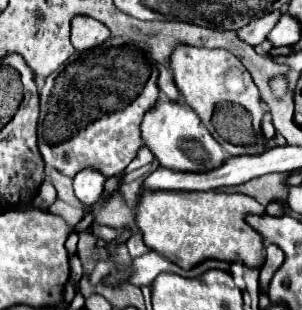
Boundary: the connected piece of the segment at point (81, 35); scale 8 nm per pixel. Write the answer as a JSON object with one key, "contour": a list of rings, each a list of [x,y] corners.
{"contour":[[[74,16],[72,18],[72,44],[76,50],[88,50],[100,46],[110,36],[110,30],[94,18]]]}

